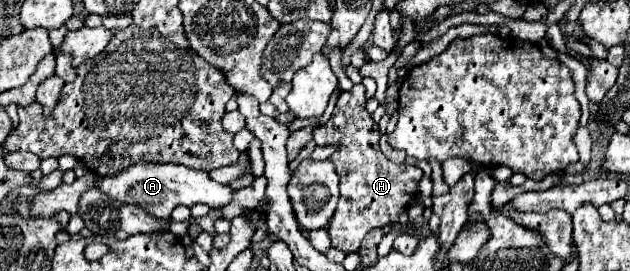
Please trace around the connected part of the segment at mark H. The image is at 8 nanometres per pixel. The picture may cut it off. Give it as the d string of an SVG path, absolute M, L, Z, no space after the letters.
M356 84L352 90L340 94L332 118L314 130L314 142L318 146L340 142L340 150L330 156L336 166L336 174L340 176L340 200L330 220L328 234L332 238L332 246L346 254L356 252L370 230L382 228L388 222L396 222L400 212L416 198L418 182L422 178L420 168L412 164L394 164L384 158L378 146L378 126L364 106L364 86Z

